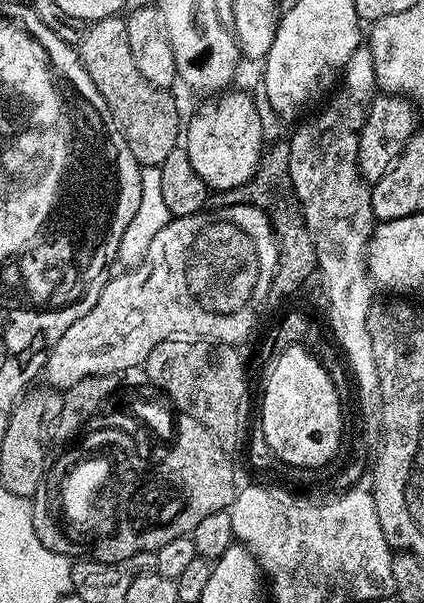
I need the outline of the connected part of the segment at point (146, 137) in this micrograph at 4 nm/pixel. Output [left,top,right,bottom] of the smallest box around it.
[76,16,183,167]

